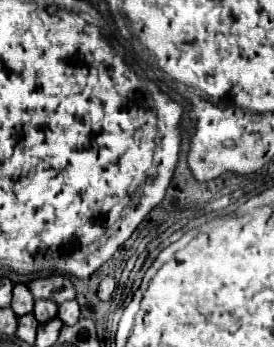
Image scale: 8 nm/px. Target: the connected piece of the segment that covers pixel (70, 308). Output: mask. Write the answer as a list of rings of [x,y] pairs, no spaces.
[[[69,300],[69,302],[59,304],[59,318],[65,324],[75,324],[79,320],[79,316],[81,316],[81,310],[79,310],[77,300]]]

